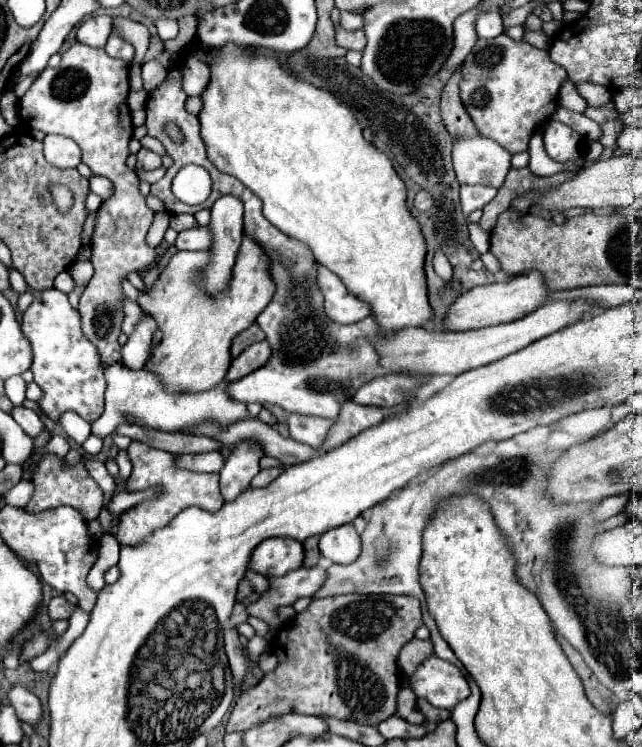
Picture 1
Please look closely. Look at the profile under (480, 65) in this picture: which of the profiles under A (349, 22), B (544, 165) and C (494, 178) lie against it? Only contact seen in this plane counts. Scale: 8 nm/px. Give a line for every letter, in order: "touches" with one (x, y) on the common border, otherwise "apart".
A: apart
B: touches (530, 138)
C: touches (497, 143)

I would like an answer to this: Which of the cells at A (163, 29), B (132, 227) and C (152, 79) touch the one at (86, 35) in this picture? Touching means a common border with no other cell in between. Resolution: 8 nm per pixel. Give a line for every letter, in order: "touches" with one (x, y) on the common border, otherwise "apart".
A: apart
B: touches (88, 45)
C: apart

